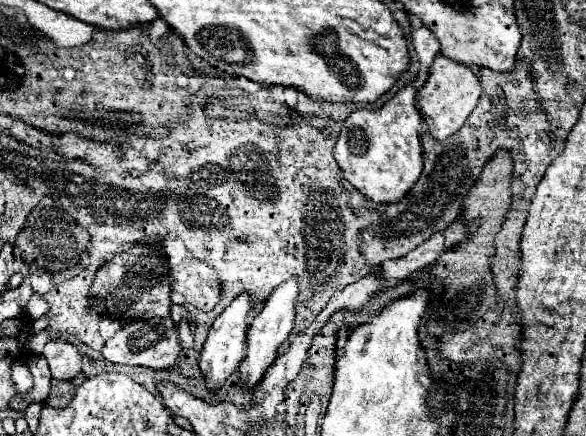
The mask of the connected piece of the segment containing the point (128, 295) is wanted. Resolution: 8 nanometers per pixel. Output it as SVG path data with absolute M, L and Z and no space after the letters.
M158 242L136 244L128 250L114 254L108 266L96 272L92 284L92 298L104 300L110 316L122 318L154 318L154 316L170 316L172 308L172 286L170 286L170 266L168 258Z

